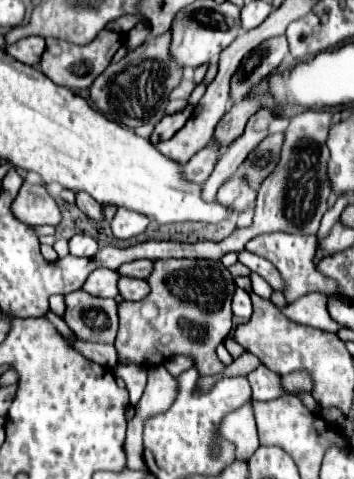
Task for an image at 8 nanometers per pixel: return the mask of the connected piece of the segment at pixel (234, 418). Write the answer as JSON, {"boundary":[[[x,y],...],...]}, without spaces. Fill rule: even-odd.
{"boundary":[[[251,402],[243,404],[241,408],[229,412],[219,428],[217,434],[227,440],[233,442],[237,446],[237,460],[247,460],[251,458],[251,454],[259,448],[259,440],[257,440],[257,428],[255,428],[255,416],[251,410]]]}

